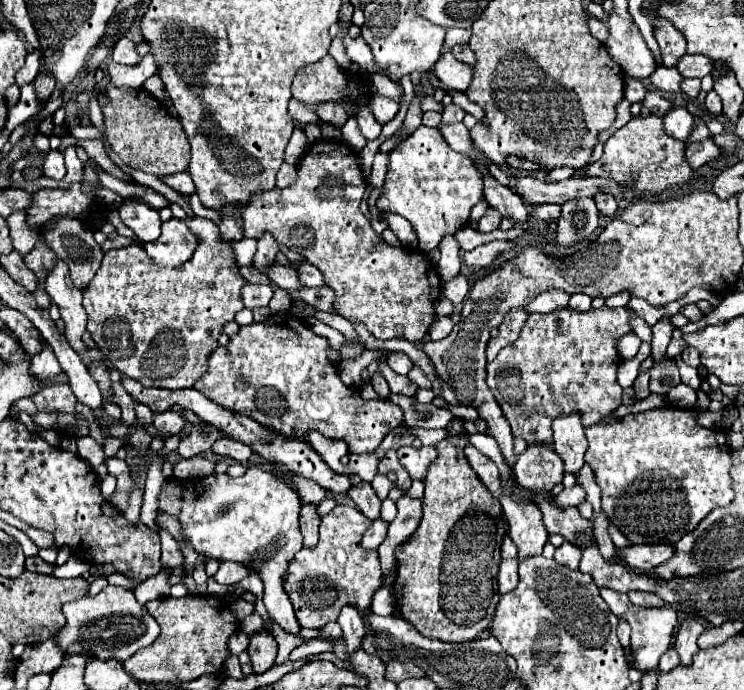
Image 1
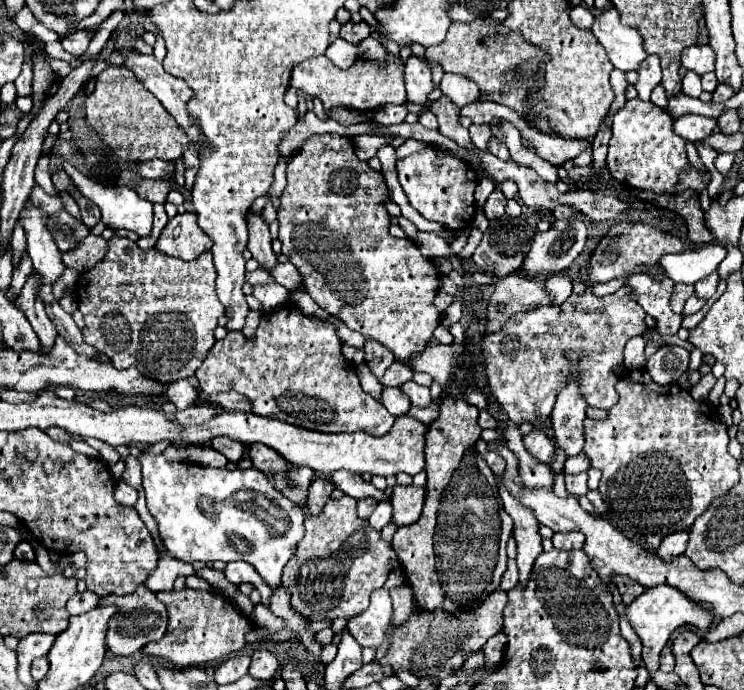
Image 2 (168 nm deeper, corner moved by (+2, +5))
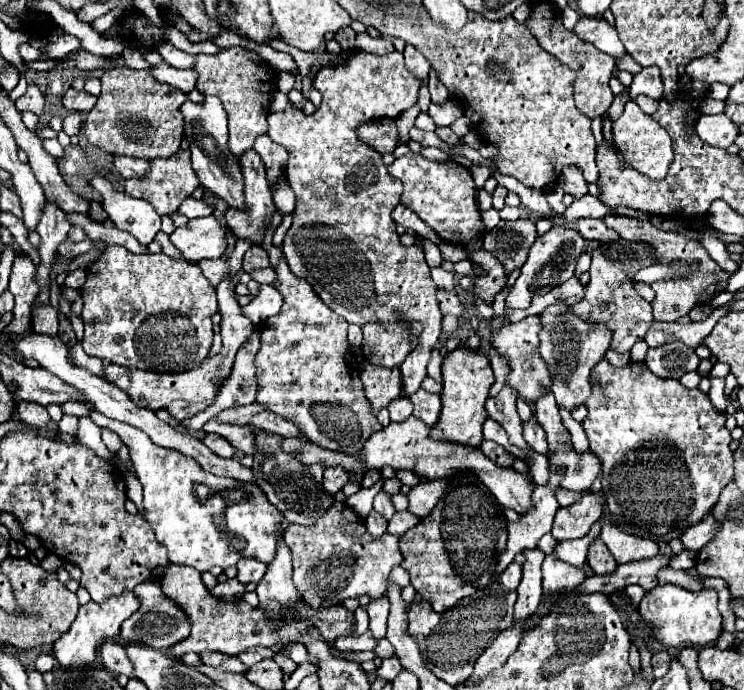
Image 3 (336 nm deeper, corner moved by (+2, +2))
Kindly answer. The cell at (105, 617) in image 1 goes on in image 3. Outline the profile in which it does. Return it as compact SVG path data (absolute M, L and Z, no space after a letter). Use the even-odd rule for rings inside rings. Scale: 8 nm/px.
M143 582L143 584L139 584L135 588L135 594L141 600L141 606L139 606L137 612L133 612L131 618L127 618L121 624L119 638L123 642L139 642L141 646L151 646L151 648L163 650L163 648L169 648L175 642L179 642L179 640L189 636L189 620L187 620L187 616L179 610L177 604L173 604L161 592L159 582Z

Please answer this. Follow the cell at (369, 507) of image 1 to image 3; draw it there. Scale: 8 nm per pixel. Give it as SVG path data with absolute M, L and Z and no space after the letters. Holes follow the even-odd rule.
M371 510L369 516L365 518L365 526L367 526L369 534L373 534L375 538L387 532L387 520L385 520L381 514L377 514L375 510Z

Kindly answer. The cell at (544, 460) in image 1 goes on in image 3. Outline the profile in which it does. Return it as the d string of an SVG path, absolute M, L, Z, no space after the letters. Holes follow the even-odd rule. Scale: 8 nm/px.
M533 416L529 422L523 424L523 438L527 440L527 444L539 452L539 454L547 454L547 440L545 440L545 432L541 428L541 424L537 422L537 418Z

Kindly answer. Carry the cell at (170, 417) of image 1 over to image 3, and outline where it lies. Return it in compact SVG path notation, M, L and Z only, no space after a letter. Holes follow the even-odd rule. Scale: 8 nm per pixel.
M253 402L249 406L241 406L241 408L229 408L229 410L221 410L221 414L213 416L213 420L217 422L225 422L225 424L237 424L237 426L245 426L249 424L251 416L265 410L265 406Z

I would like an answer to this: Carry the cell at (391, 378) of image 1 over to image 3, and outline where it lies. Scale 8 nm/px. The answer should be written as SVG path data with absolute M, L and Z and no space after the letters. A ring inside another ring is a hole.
M419 388L415 394L409 396L409 400L415 406L415 410L413 410L415 418L423 420L429 426L433 426L437 422L439 412L441 412L441 396L439 394L431 394L431 392L425 392L423 388Z

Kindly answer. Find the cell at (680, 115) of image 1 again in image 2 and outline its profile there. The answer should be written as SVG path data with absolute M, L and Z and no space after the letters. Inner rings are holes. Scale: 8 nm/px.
M681 115L673 125L677 135L693 143L707 139L715 131L715 127L717 127L717 119L703 115Z

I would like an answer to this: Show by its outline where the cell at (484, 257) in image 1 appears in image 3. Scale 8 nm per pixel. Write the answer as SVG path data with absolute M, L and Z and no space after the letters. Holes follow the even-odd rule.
M527 218L519 220L501 220L491 232L483 238L483 248L491 252L501 264L505 272L511 274L515 268L521 268L527 260L527 252L537 238L535 224Z

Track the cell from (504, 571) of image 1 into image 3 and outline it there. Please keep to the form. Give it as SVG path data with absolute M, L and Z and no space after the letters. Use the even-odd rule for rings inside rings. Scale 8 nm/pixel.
M511 562L511 564L501 572L499 580L501 580L501 586L503 586L505 590L517 590L517 586L519 586L519 582L521 582L521 566L519 566L517 562Z

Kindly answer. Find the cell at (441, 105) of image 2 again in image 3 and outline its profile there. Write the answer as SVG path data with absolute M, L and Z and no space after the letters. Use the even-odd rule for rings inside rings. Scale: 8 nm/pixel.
M433 72L429 74L427 86L429 86L429 92L431 92L431 102L433 102L433 104L443 104L443 102L447 102L449 92L445 90L445 86L437 80L437 76L435 76Z

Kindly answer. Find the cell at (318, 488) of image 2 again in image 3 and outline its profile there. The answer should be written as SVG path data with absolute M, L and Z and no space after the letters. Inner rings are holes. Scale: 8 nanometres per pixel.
M327 468L323 474L323 490L329 496L335 496L349 482L349 474L341 468Z

